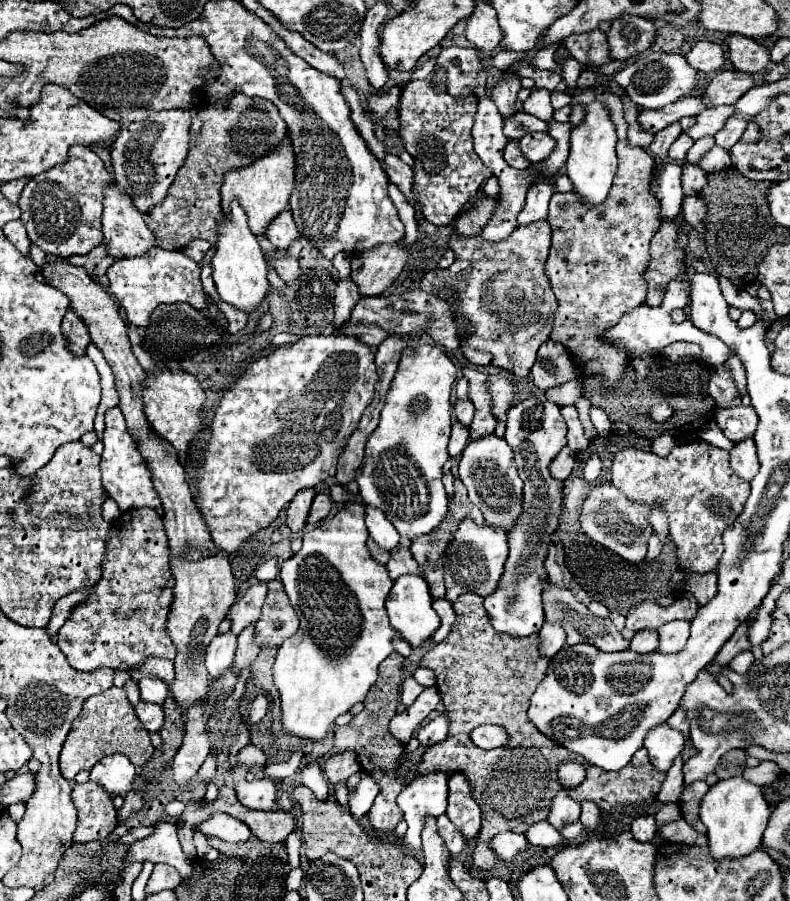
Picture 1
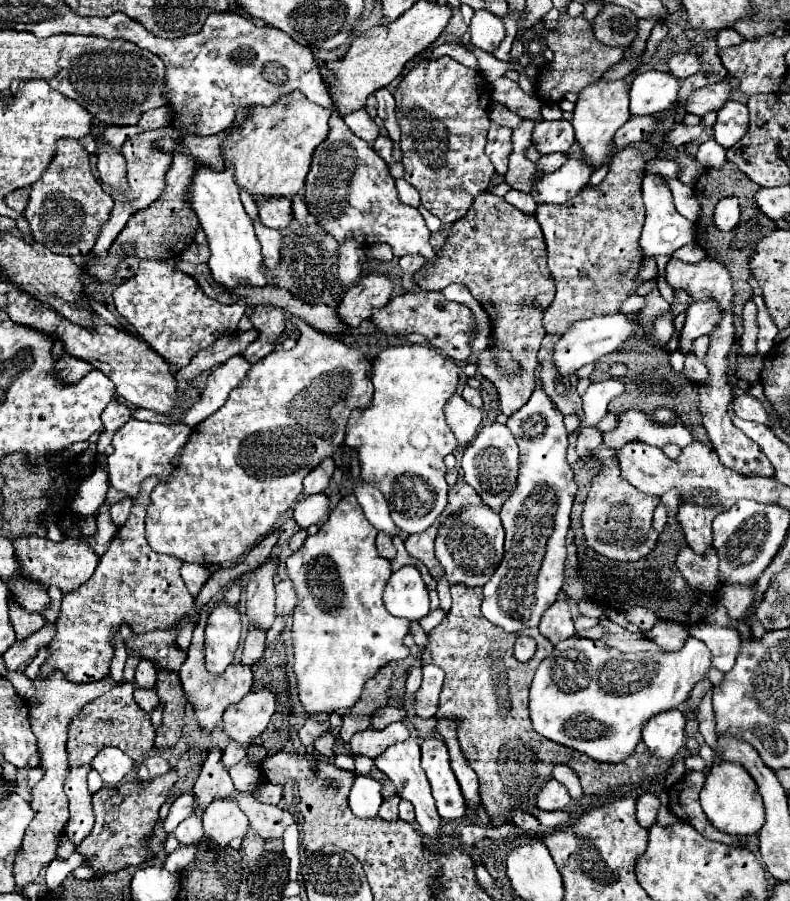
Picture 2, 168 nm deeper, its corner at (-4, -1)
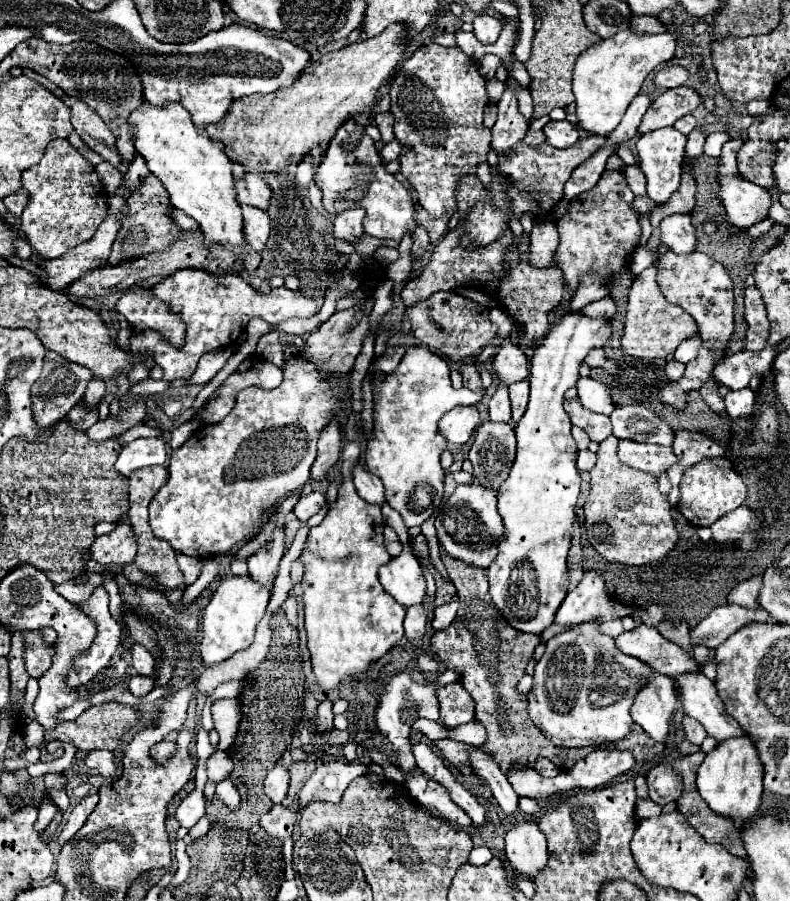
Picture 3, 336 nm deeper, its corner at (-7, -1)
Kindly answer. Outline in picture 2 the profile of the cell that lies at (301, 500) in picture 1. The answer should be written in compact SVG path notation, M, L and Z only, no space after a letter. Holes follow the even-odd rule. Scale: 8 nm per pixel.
M331 457L323 459L309 475L303 479L303 495L313 495L313 493L323 493L331 481L331 475L335 471L335 461Z

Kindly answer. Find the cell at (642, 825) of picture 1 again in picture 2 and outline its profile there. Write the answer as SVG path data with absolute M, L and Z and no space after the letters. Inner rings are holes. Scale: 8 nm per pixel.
M643 793L637 799L637 821L639 821L639 825L645 829L655 825L659 807L661 807L661 803L659 803L659 797L655 793Z

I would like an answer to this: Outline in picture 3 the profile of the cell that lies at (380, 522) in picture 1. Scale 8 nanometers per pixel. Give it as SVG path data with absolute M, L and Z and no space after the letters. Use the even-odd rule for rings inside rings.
M356 465L356 469L352 473L354 473L354 485L356 485L358 495L364 501L368 501L370 505L380 505L382 507L386 503L382 481L376 475L372 475L370 471L366 471L362 465Z

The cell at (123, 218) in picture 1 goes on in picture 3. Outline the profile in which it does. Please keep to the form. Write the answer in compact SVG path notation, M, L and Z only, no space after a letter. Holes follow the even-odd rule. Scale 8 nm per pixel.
M62 95L62 99L70 107L70 111L72 111L72 125L76 129L76 133L82 137L82 141L92 151L96 151L106 163L118 167L120 165L118 147L116 147L114 135L106 127L106 123L88 105L80 103L76 97Z

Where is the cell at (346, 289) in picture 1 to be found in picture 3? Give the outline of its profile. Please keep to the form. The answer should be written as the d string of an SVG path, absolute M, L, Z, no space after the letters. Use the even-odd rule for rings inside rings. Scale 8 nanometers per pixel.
M350 209L350 211L342 211L336 219L334 219L334 237L346 241L346 243L358 243L364 235L362 231L362 219L364 219L364 211L362 209Z

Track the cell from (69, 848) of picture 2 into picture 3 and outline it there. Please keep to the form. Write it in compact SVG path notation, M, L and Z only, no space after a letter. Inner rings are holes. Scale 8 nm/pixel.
M88 795L88 797L84 797L84 799L72 809L72 813L70 813L64 829L62 829L60 835L58 835L58 845L60 845L60 847L64 847L64 845L82 829L82 825L84 825L86 819L90 817L90 813L94 811L96 803L98 803L98 795Z

